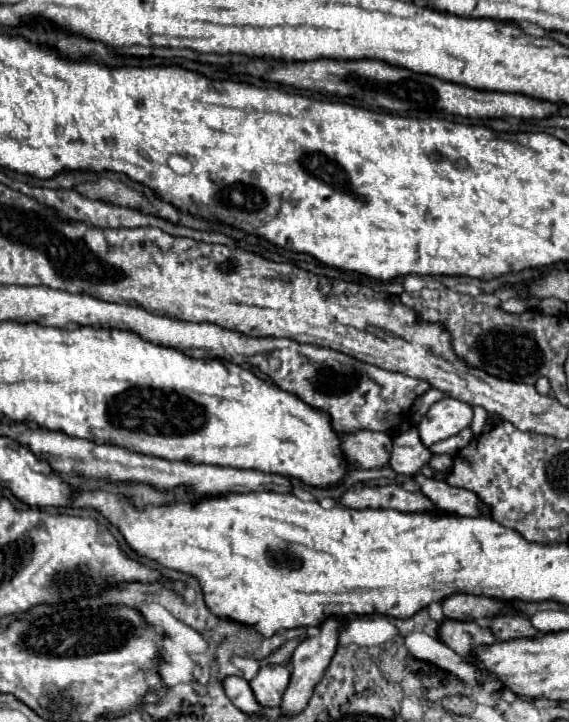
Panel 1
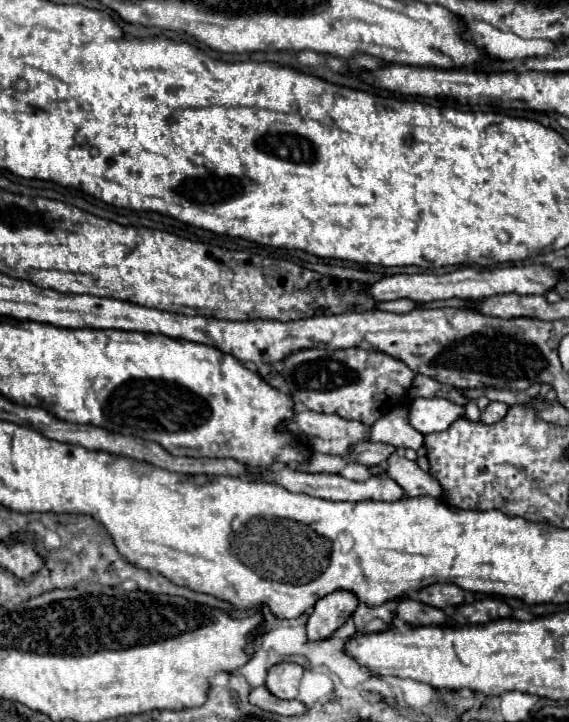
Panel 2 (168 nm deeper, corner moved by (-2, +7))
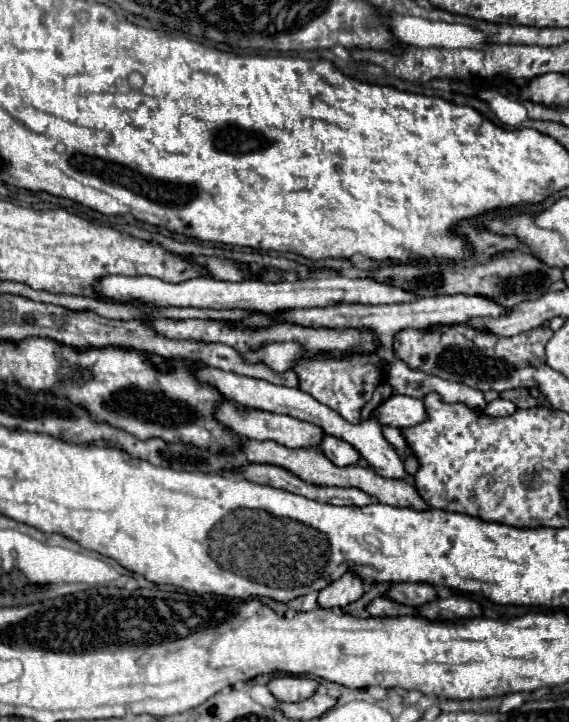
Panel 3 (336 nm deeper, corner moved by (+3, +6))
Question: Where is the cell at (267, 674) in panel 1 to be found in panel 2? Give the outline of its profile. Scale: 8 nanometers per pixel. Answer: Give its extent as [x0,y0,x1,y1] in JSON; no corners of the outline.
[266,663,304,699]

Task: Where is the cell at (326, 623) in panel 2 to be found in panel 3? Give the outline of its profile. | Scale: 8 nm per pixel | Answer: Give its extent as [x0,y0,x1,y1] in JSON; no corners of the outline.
[319,572,363,608]

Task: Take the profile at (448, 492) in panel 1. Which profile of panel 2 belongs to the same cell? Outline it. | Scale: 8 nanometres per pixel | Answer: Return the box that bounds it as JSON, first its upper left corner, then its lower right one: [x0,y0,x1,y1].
[386,451,440,497]

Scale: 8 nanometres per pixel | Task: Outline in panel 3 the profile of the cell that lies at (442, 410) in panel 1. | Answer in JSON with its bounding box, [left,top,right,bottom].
[375,396,427,428]

